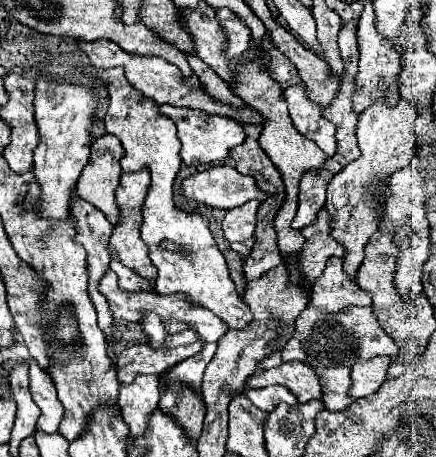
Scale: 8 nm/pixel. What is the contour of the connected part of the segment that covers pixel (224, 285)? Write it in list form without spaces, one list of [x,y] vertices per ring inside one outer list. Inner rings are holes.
[[[121,67],[101,71],[99,75],[107,83],[111,97],[103,123],[107,133],[117,137],[123,145],[125,151],[121,159],[123,171],[137,171],[143,167],[151,169],[151,189],[143,205],[141,237],[143,241],[147,241],[149,257],[159,269],[155,291],[159,295],[183,293],[185,301],[191,307],[209,309],[227,325],[227,329],[239,329],[239,331],[245,329],[253,319],[251,309],[247,309],[247,303],[237,295],[235,285],[227,271],[225,257],[215,245],[209,227],[205,225],[201,215],[183,213],[173,203],[173,181],[181,165],[181,157],[179,157],[181,141],[177,137],[175,123],[159,111],[159,105],[153,99],[145,99],[141,91],[135,91],[135,87],[129,85],[125,71]],[[163,239],[183,245],[185,253],[167,253],[165,249],[159,247]]]

